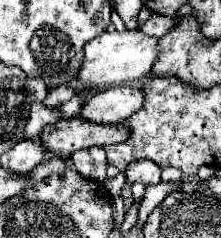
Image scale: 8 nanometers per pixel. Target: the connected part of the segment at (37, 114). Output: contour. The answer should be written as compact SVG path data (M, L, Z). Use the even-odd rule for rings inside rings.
M42 102L34 104L30 110L30 118L26 122L26 132L22 134L22 138L36 138L44 126L58 122L60 112L56 108L46 108Z

